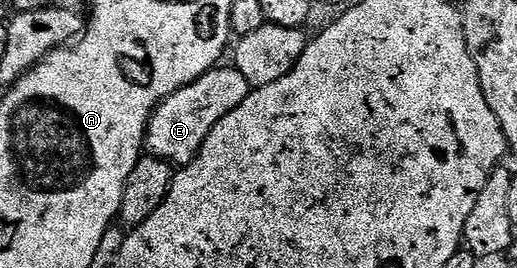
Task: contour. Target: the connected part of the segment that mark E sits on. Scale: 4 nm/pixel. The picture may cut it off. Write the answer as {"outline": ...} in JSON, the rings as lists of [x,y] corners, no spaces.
{"outline":[[[234,66],[213,67],[158,104],[146,130],[145,150],[175,168],[186,167],[198,155],[200,145],[204,145],[208,133],[216,129],[216,121],[228,117],[228,113],[232,113],[232,109],[236,109],[236,105],[240,105],[251,90],[250,83],[244,81],[244,73],[240,73]]]}

